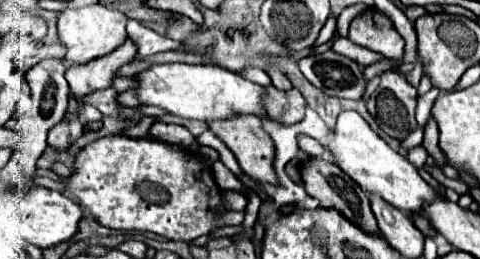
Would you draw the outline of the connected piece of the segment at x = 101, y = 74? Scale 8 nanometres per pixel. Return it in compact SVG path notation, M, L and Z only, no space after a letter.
M126 39L126 43L122 47L118 47L116 51L94 59L86 65L72 65L66 71L66 81L70 85L70 93L76 99L82 99L86 95L90 95L92 91L100 91L100 89L108 89L112 85L112 79L116 77L118 69L122 65L126 65L128 61L132 61L132 57L136 55L136 45Z

